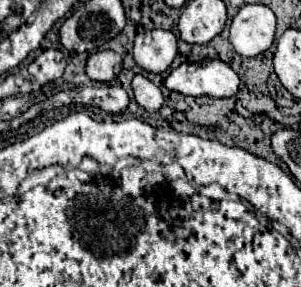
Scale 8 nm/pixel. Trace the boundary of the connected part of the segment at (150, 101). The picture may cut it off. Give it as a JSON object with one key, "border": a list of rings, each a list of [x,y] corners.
{"border":[[[137,74],[133,78],[131,86],[133,86],[133,96],[135,96],[137,104],[141,108],[145,108],[147,112],[155,112],[155,110],[159,110],[163,106],[161,90],[149,78],[145,78],[143,74]]]}

